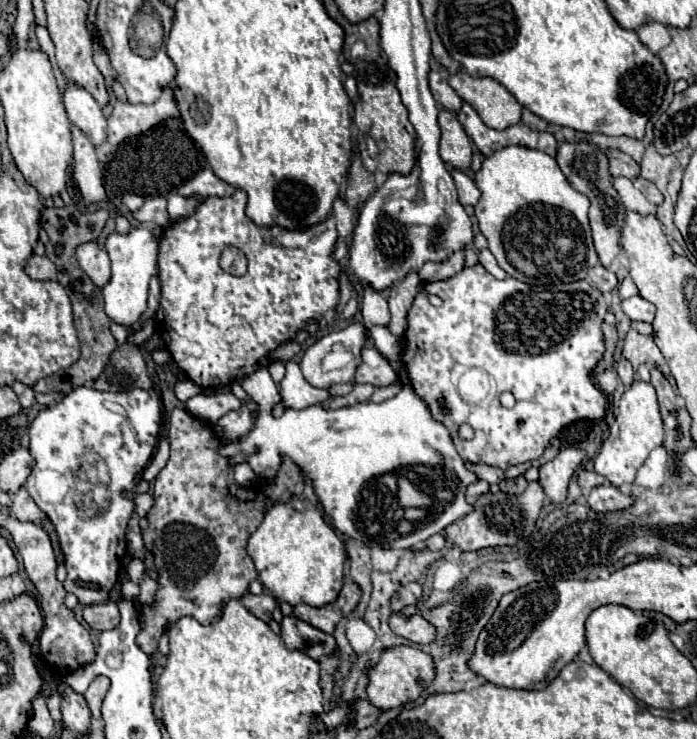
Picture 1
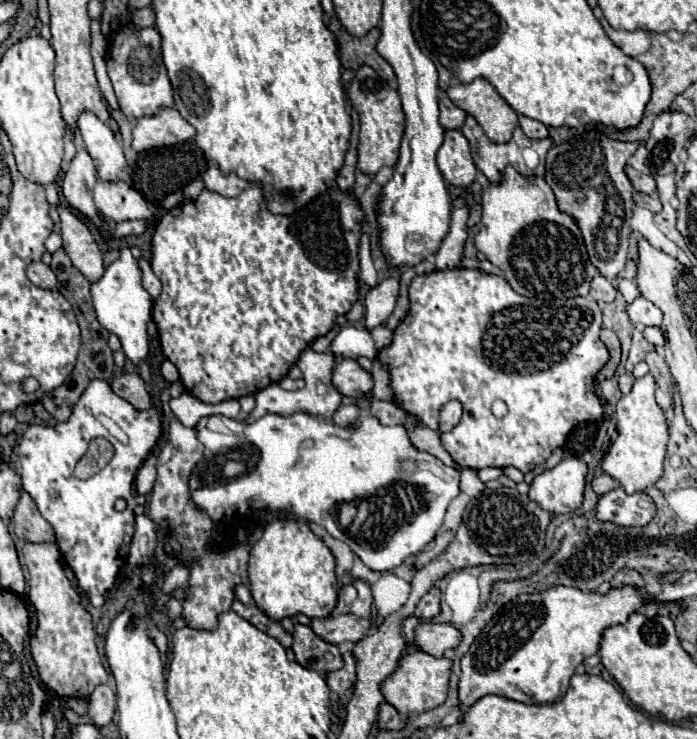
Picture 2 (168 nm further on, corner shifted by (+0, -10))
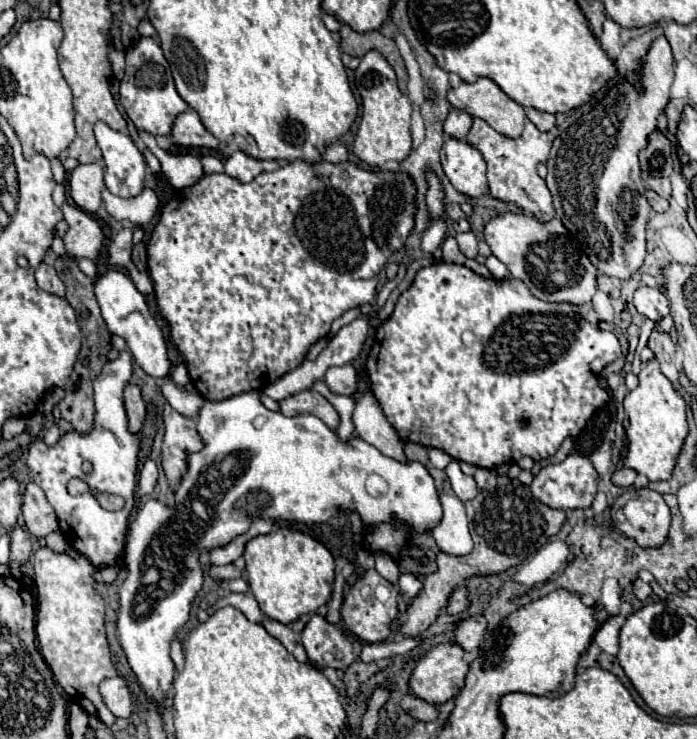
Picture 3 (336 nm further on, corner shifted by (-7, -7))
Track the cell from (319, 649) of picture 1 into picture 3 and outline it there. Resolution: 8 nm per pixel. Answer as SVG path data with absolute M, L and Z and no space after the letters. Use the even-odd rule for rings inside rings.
M319 613L311 615L309 623L303 629L301 641L309 659L325 667L347 669L357 659L357 655L353 653L353 639L347 635L345 625L333 625ZM327 651L337 657L337 663L325 663L323 653Z

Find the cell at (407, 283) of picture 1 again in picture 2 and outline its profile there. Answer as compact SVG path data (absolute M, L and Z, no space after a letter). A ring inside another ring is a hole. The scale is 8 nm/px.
M386 278L382 284L372 288L364 302L366 328L374 330L376 326L386 326L388 316L396 308L396 300L398 300L398 280L396 278Z

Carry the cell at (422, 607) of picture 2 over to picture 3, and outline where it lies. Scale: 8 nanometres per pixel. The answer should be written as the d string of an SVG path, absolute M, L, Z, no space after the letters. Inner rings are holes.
M459 587L459 589L455 589L455 593L451 595L449 605L445 607L445 611L451 613L451 615L457 615L457 613L463 613L467 607L469 607L469 591L467 591L465 587Z

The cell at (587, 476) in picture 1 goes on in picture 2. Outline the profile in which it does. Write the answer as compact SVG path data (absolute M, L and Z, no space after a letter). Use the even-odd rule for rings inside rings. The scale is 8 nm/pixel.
M600 474L598 478L592 480L592 490L594 490L598 496L602 496L602 494L614 490L614 488L618 488L618 484L616 484L608 474Z

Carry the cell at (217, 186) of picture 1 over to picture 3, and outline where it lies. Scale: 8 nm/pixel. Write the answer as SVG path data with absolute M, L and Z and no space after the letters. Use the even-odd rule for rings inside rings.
M235 151L227 161L225 161L225 173L231 177L237 177L243 183L249 183L251 179L255 179L259 173L265 171L275 171L279 169L277 161L261 161L261 159L253 159L251 155L243 153L243 151Z

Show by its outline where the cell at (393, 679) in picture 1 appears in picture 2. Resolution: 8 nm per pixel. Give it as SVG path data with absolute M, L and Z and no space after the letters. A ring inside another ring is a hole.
M414 650L400 658L398 668L380 684L380 692L390 706L394 706L402 716L408 716L412 712L426 712L440 706L448 694L448 678L450 660L434 658L422 650Z

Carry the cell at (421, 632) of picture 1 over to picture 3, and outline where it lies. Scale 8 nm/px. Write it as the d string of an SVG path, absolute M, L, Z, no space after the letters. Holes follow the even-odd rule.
M473 615L473 617L457 623L455 641L465 651L475 651L475 649L479 649L485 633L487 633L487 619L483 615Z

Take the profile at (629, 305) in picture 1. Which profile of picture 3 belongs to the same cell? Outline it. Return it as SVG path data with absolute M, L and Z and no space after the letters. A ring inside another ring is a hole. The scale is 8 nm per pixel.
M641 285L635 291L635 307L641 315L649 317L655 323L659 323L665 315L669 315L669 301L665 293L647 285Z

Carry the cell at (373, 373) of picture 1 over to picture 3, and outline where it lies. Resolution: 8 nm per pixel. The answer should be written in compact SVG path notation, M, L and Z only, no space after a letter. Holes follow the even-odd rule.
M341 365L341 367L329 367L325 373L327 387L337 395L353 395L357 389L357 373L353 365Z

